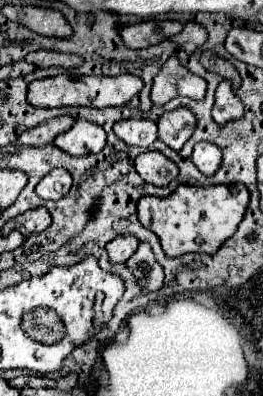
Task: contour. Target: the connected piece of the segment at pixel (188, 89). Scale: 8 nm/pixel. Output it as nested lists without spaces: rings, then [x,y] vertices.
[[[171,57],[163,63],[161,71],[157,73],[151,89],[151,101],[155,105],[165,105],[177,95],[185,95],[191,99],[203,99],[205,97],[207,83],[205,79],[189,73],[177,57]]]

